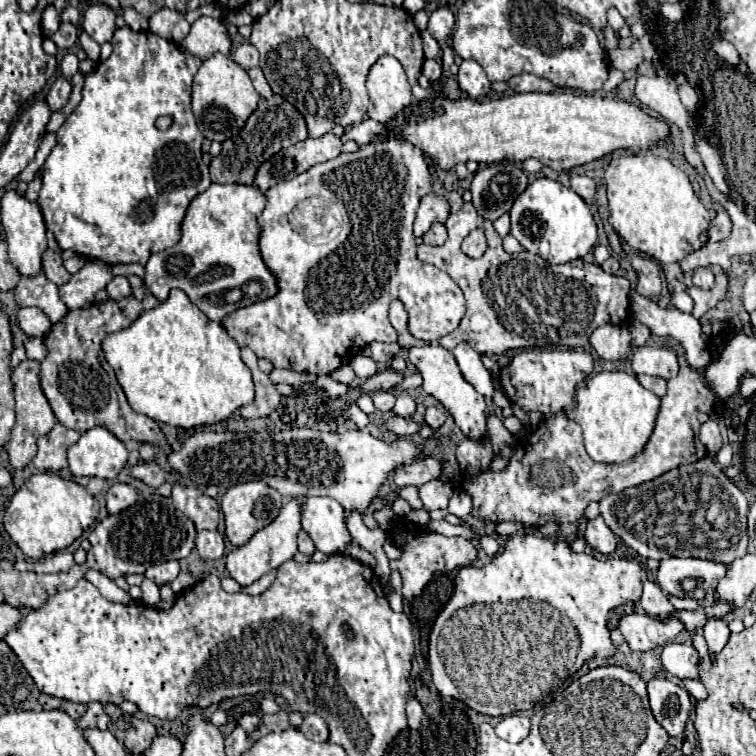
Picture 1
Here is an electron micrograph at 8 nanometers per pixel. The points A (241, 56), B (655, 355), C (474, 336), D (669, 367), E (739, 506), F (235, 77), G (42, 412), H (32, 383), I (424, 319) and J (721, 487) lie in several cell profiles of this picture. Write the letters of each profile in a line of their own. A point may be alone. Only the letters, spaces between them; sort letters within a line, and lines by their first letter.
A
B D
C
E J
F
G H
I

